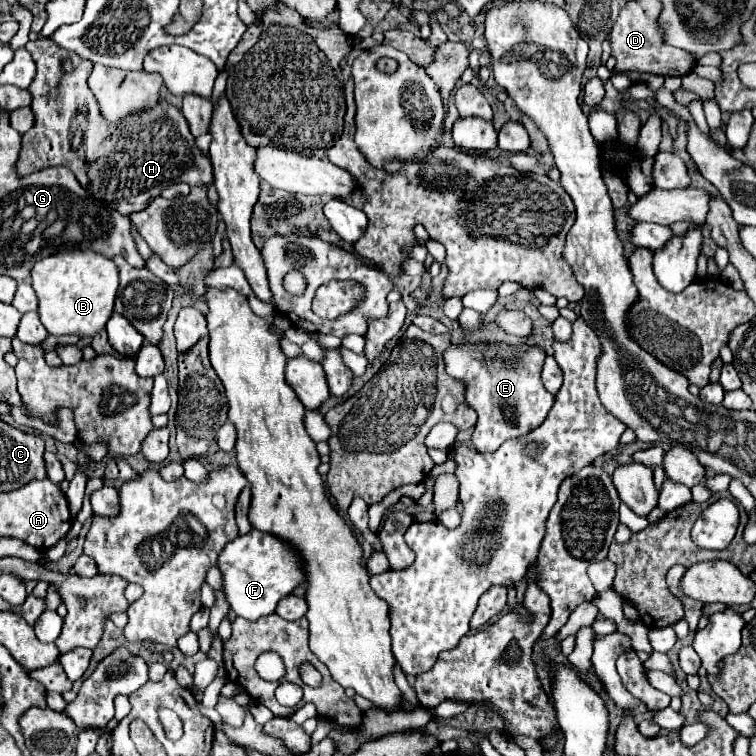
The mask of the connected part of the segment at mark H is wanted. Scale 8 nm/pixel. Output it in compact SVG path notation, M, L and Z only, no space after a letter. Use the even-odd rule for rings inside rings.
M45 37L29 41L25 48L31 52L31 56L37 64L37 76L31 82L31 86L27 88L29 94L33 96L31 108L35 112L35 126L23 136L23 144L21 144L21 158L17 162L17 170L23 176L37 172L41 168L47 168L47 166L67 166L75 174L79 184L93 198L107 202L107 204L111 202L113 208L123 216L145 210L145 206L149 206L149 202L153 202L153 198L157 198L165 188L169 188L177 182L185 182L189 186L207 186L207 188L213 184L211 162L197 148L195 138L189 132L189 126L187 126L183 114L173 104L159 100L153 108L135 110L135 114L131 114L129 118L125 118L117 124L109 124L101 118L97 98L93 98L93 94L87 86L87 78L93 68L93 64L89 60L85 60L73 52L61 50L54 41ZM65 59L73 60L73 66L75 66L75 72L71 72L67 76L61 70L61 60Z

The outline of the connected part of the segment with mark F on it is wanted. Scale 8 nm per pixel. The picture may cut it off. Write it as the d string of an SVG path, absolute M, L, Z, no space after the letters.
M251 530L229 542L225 550L221 550L217 566L223 574L223 592L227 602L231 604L231 610L251 622L259 620L261 616L273 614L277 602L291 594L295 586L305 580L297 552L273 534L259 530Z

